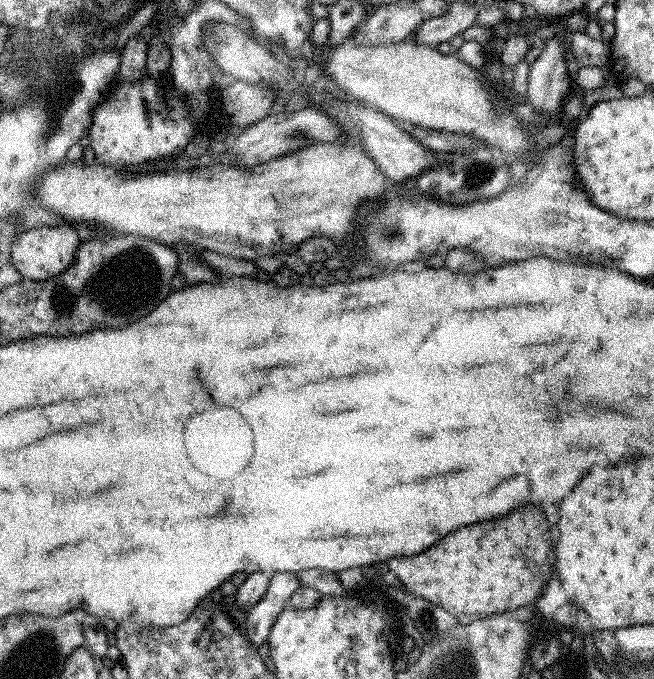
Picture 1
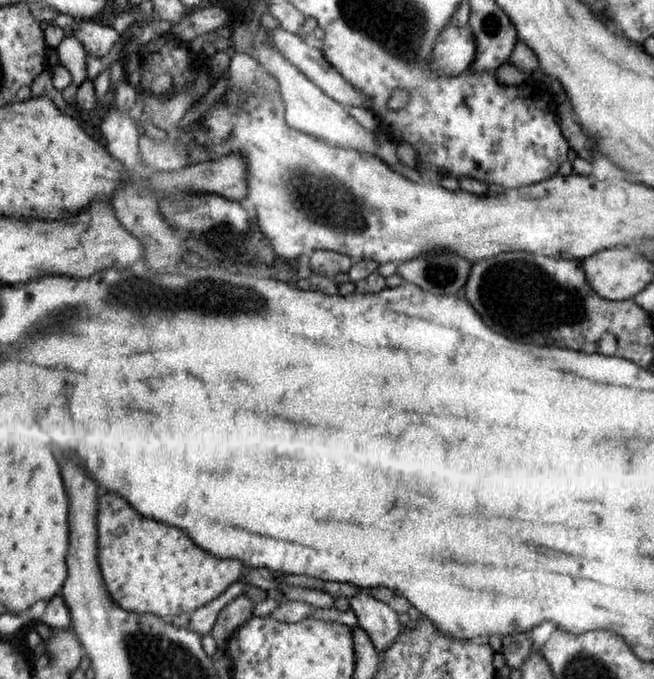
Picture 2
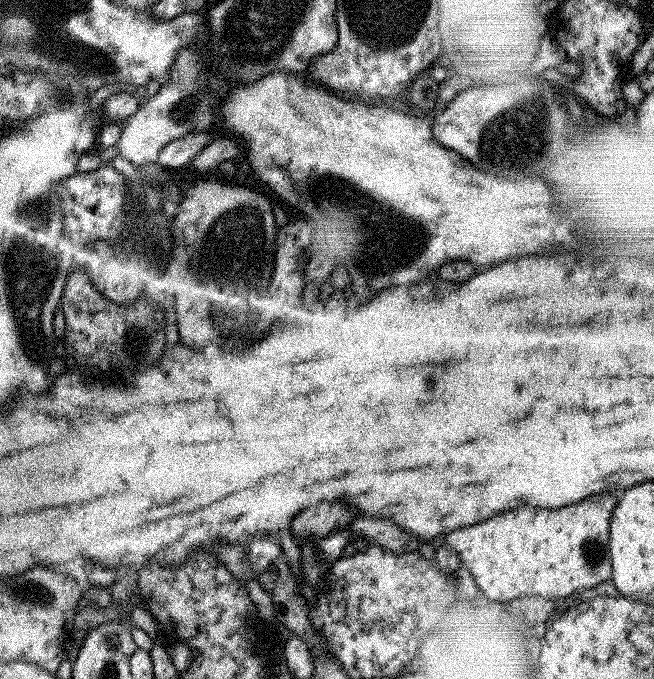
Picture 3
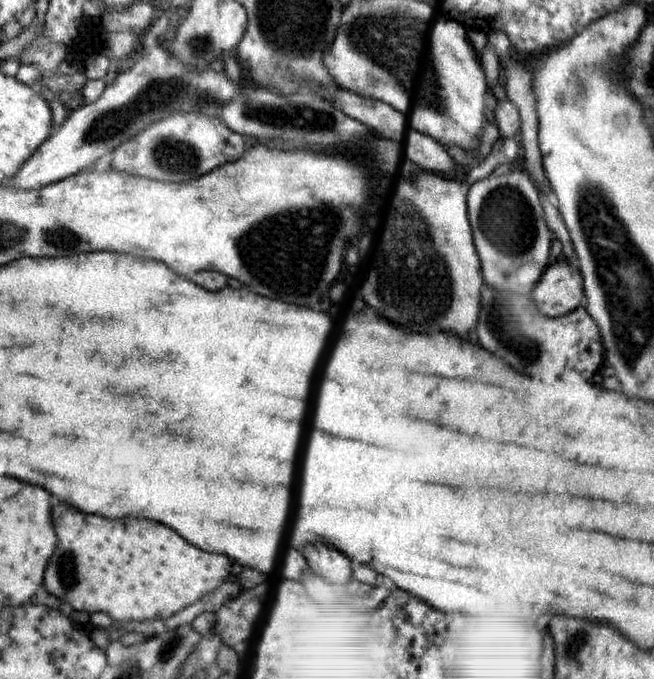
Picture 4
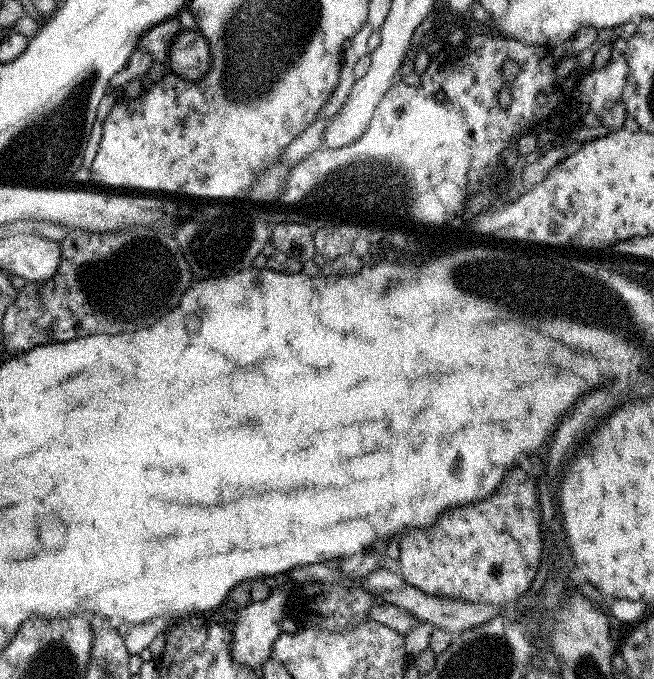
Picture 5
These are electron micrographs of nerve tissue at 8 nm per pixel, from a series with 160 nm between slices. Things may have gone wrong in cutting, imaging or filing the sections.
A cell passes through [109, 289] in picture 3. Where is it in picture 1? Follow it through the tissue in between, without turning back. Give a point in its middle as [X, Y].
[44, 254]

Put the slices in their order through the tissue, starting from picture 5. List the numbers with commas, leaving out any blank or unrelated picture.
5, 2, 1, 4, 3

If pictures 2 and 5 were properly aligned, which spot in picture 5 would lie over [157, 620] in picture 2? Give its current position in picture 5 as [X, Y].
[490, 614]

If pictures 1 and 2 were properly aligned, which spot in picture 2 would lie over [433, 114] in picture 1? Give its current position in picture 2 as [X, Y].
[221, 118]

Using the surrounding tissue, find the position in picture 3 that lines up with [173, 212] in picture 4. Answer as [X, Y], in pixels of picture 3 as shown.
[496, 199]

